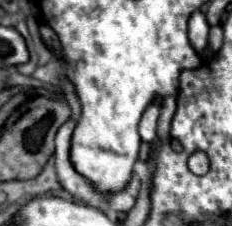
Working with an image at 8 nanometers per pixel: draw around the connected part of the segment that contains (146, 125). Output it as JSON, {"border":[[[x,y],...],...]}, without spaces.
{"border":[[[149,105],[139,123],[139,135],[143,141],[151,143],[157,137],[157,119],[159,119],[159,105]]]}

